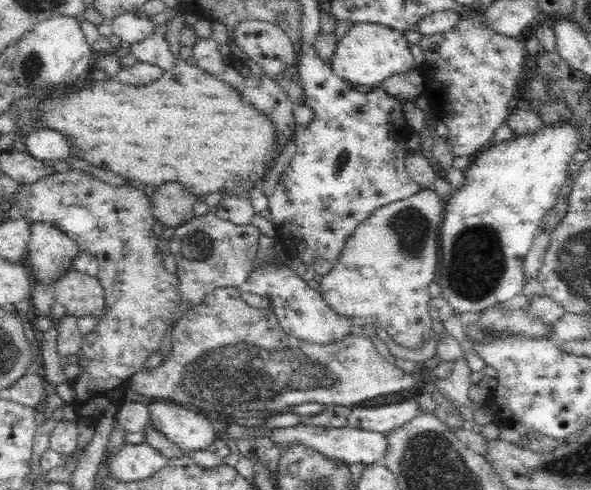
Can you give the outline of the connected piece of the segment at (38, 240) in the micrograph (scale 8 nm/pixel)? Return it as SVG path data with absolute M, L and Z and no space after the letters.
M30 223L31 238L28 240L29 264L33 267L33 274L37 283L52 284L69 268L73 268L75 258L80 254L79 245L71 237L65 235L61 229L51 223Z

